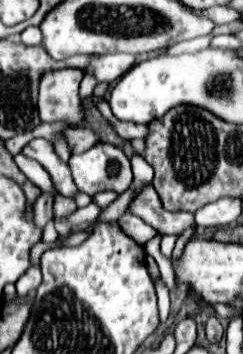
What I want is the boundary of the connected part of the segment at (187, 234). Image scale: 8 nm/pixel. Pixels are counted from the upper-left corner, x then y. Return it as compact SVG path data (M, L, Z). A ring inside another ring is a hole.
M196 224L192 225L190 229L186 229L186 231L184 231L184 233L177 239L171 256L172 261L181 256L186 242L196 233L196 227Z

